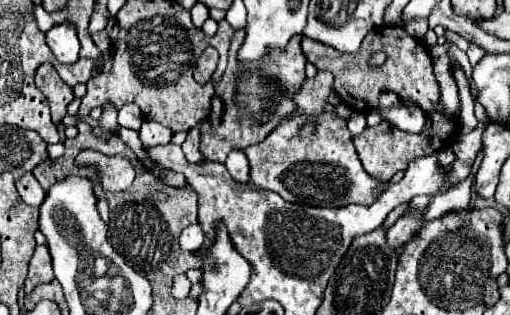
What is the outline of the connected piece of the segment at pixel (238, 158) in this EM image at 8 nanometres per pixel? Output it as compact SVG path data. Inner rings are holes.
M232 151L226 159L226 169L228 173L240 181L240 183L250 183L250 165L248 165L248 159L244 155L244 151Z

